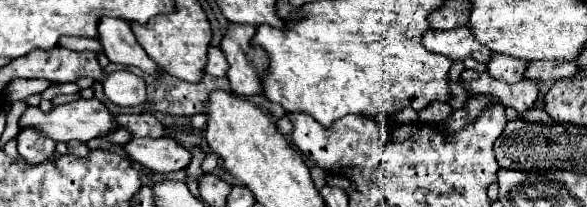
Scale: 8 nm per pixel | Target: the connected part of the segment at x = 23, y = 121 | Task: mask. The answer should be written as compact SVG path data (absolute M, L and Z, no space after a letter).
M78 99L78 101L72 101L72 103L66 103L66 105L60 105L60 107L54 107L52 111L42 111L40 107L28 107L20 119L18 119L18 127L24 129L24 127L32 127L36 131L40 131L42 135L50 137L52 141L72 141L72 139L78 139L78 141L88 141L88 139L94 139L102 133L108 133L108 131L114 131L116 129L116 123L112 119L112 115L108 113L108 109L98 101L98 99Z

